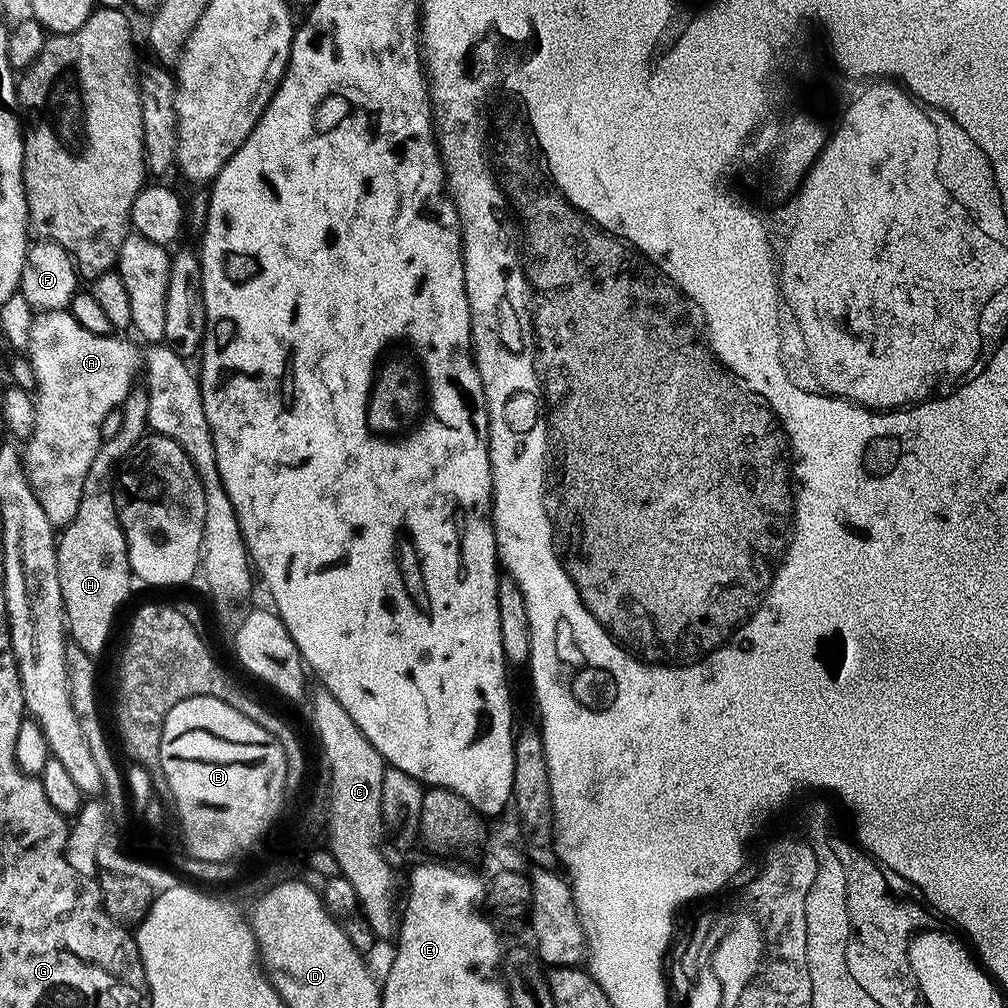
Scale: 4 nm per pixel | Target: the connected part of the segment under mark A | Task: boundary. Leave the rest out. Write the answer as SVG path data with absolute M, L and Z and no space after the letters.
M37 311L32 317L26 359L32 364L36 388L34 391L34 430L23 445L24 473L30 486L46 510L53 526L68 524L78 514L80 499L88 481L89 470L100 449L102 420L124 403L128 392L137 383L136 371L140 368L140 352L128 340L119 340L119 335L99 336L90 334L71 314L71 311Z

